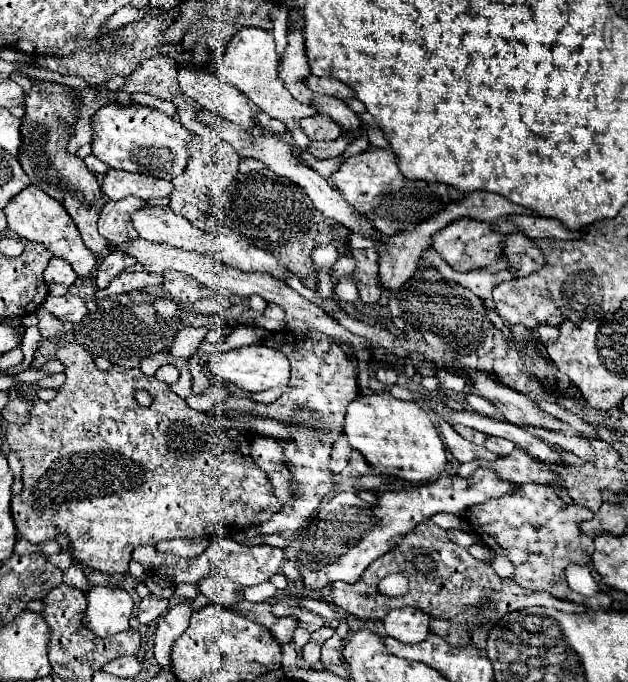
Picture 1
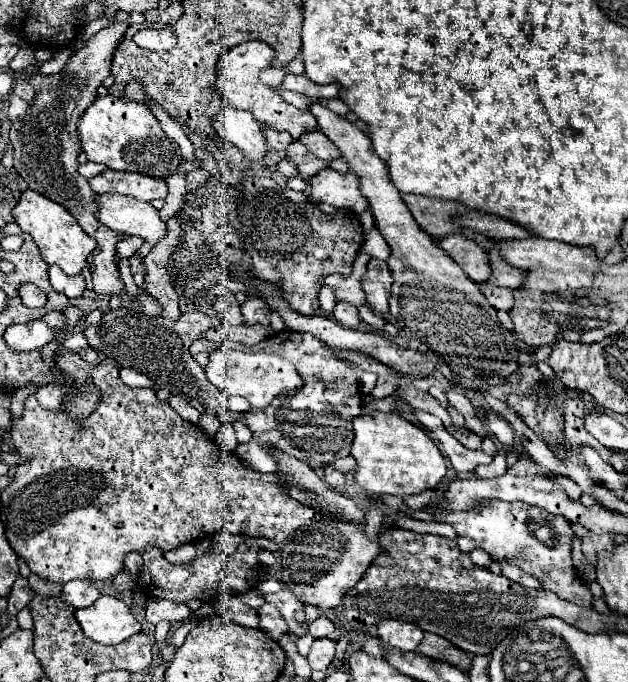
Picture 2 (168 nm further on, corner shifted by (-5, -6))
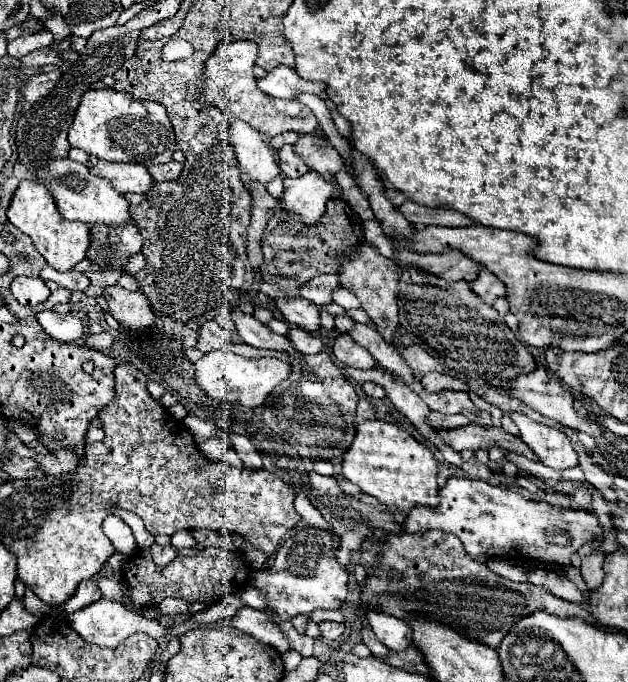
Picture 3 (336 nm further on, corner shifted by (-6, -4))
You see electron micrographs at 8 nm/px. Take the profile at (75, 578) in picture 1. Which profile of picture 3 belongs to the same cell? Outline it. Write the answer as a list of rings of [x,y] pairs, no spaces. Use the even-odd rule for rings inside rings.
[[[87,580],[87,582],[81,582],[81,584],[77,586],[75,594],[73,594],[67,602],[63,602],[63,610],[65,610],[67,614],[73,614],[73,612],[77,612],[77,610],[81,610],[81,608],[85,608],[85,606],[97,602],[99,598],[101,598],[99,586],[97,586],[93,580]]]

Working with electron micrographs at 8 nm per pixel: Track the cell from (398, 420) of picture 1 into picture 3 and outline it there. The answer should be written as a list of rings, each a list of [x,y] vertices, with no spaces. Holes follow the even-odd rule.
[[[365,420],[357,426],[355,440],[351,448],[343,456],[343,476],[357,484],[365,494],[375,496],[389,508],[399,508],[409,512],[413,506],[437,506],[437,474],[439,462],[433,452],[417,442],[411,434],[407,434],[397,424],[385,420]]]

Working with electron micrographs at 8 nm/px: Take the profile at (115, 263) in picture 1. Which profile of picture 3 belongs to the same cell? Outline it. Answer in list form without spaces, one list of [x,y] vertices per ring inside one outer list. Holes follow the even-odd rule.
[[[91,226],[91,246],[87,250],[87,258],[99,266],[107,266],[113,270],[123,268],[129,258],[141,250],[143,238],[137,226],[113,228],[113,226]]]

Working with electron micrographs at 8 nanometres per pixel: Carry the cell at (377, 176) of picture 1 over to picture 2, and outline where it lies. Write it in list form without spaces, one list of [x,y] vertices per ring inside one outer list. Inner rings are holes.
[[[324,168],[308,178],[308,190],[304,192],[310,204],[326,202],[334,208],[348,208],[356,214],[368,210],[368,200],[360,194],[356,174],[340,174],[332,168]]]

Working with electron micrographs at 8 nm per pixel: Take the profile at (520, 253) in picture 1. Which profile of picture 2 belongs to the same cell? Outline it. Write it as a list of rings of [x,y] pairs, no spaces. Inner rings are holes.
[[[490,250],[488,260],[490,260],[490,266],[492,266],[492,276],[486,280],[486,284],[512,288],[512,290],[516,290],[522,284],[524,272],[512,268],[510,264],[504,264],[504,260],[500,260],[498,250]]]

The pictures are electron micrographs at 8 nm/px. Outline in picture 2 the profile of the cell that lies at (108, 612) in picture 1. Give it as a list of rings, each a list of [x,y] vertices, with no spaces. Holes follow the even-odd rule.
[[[100,596],[92,606],[76,610],[74,616],[84,634],[98,644],[120,644],[140,632],[130,608],[114,596]]]

